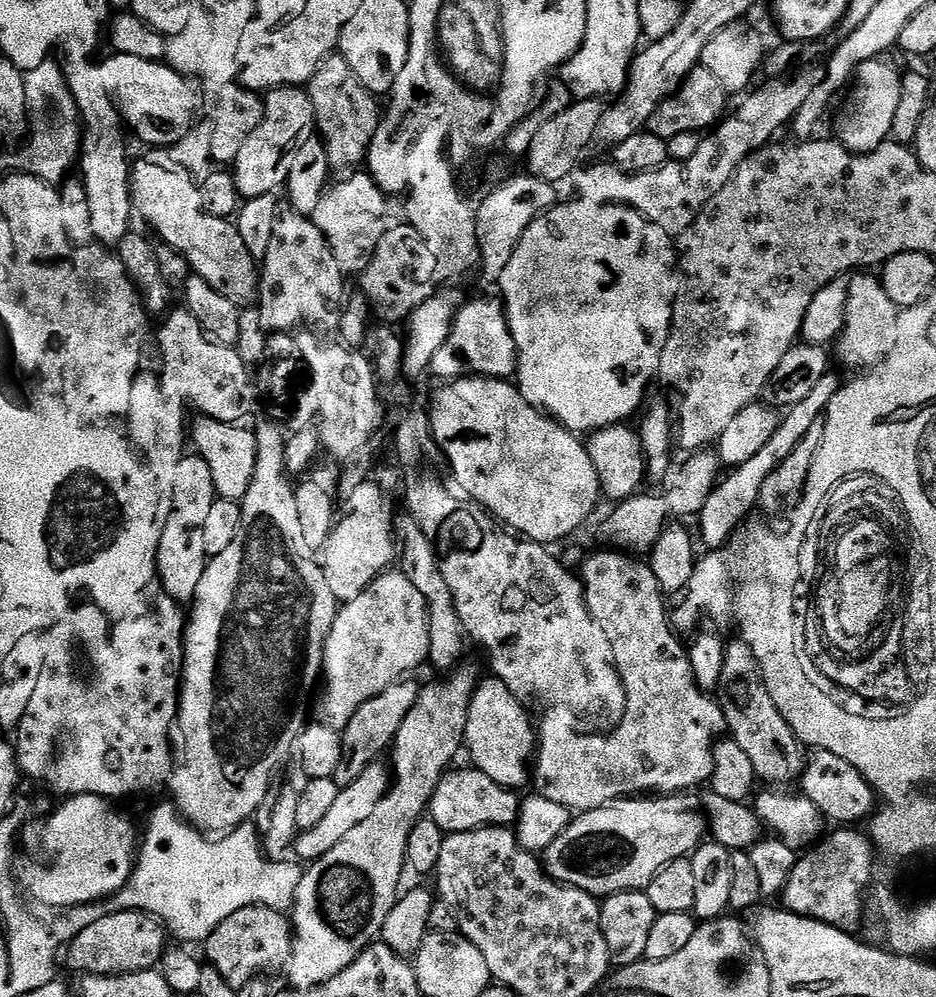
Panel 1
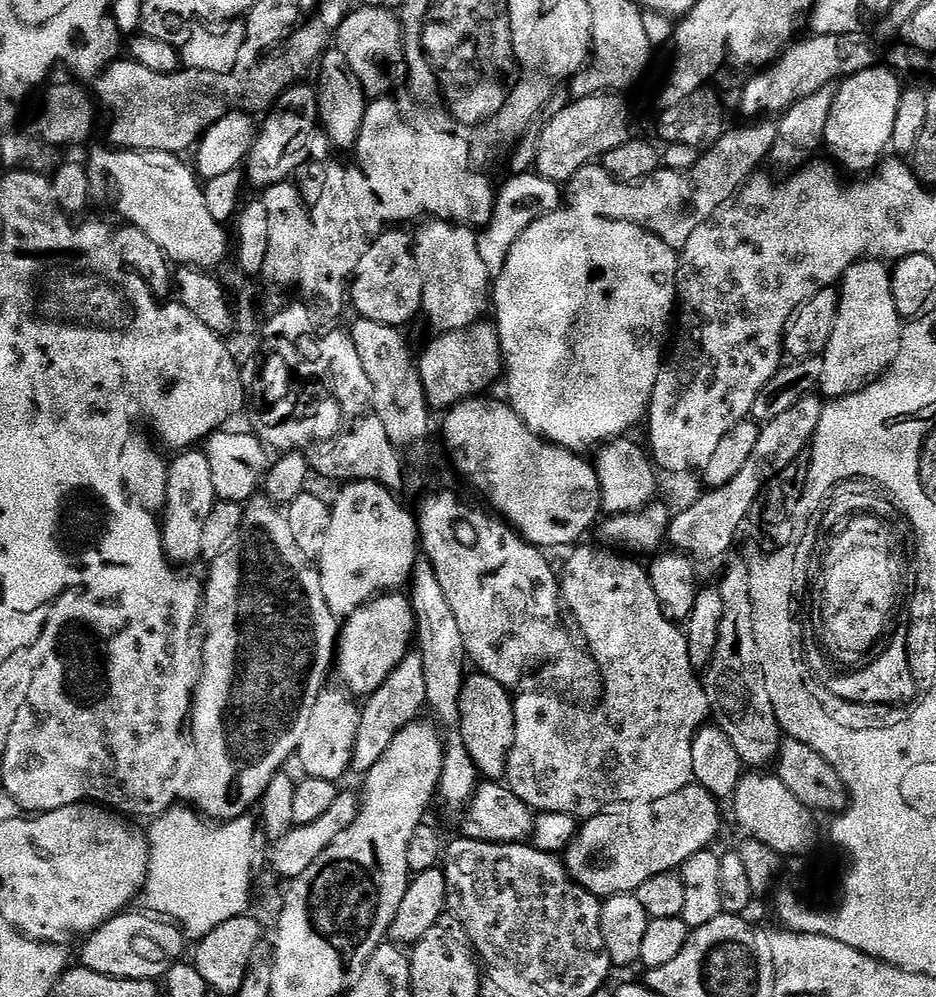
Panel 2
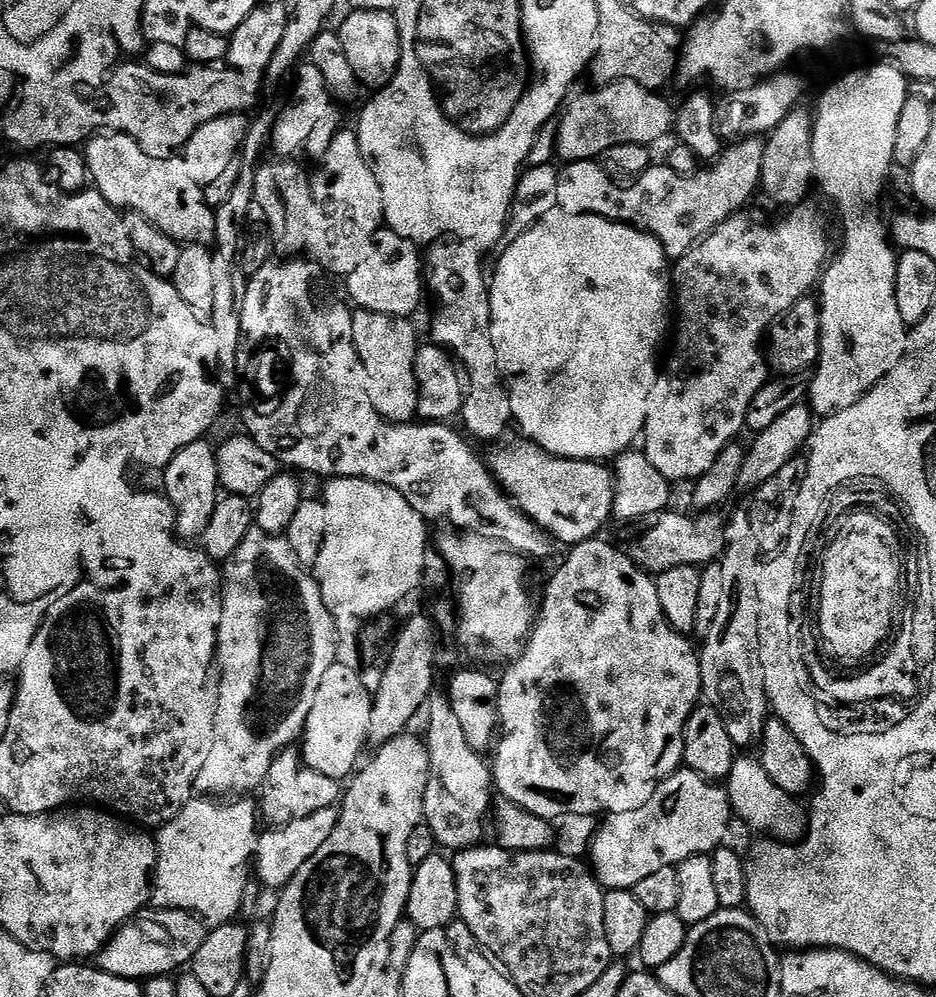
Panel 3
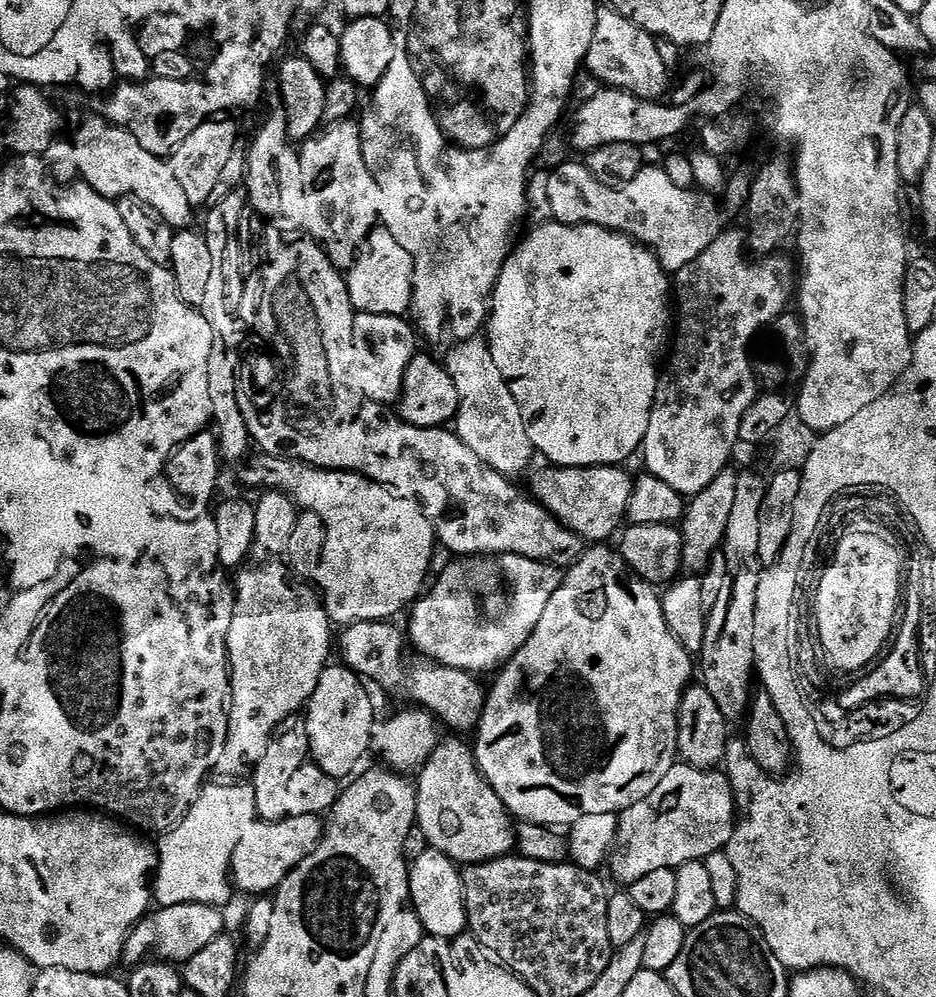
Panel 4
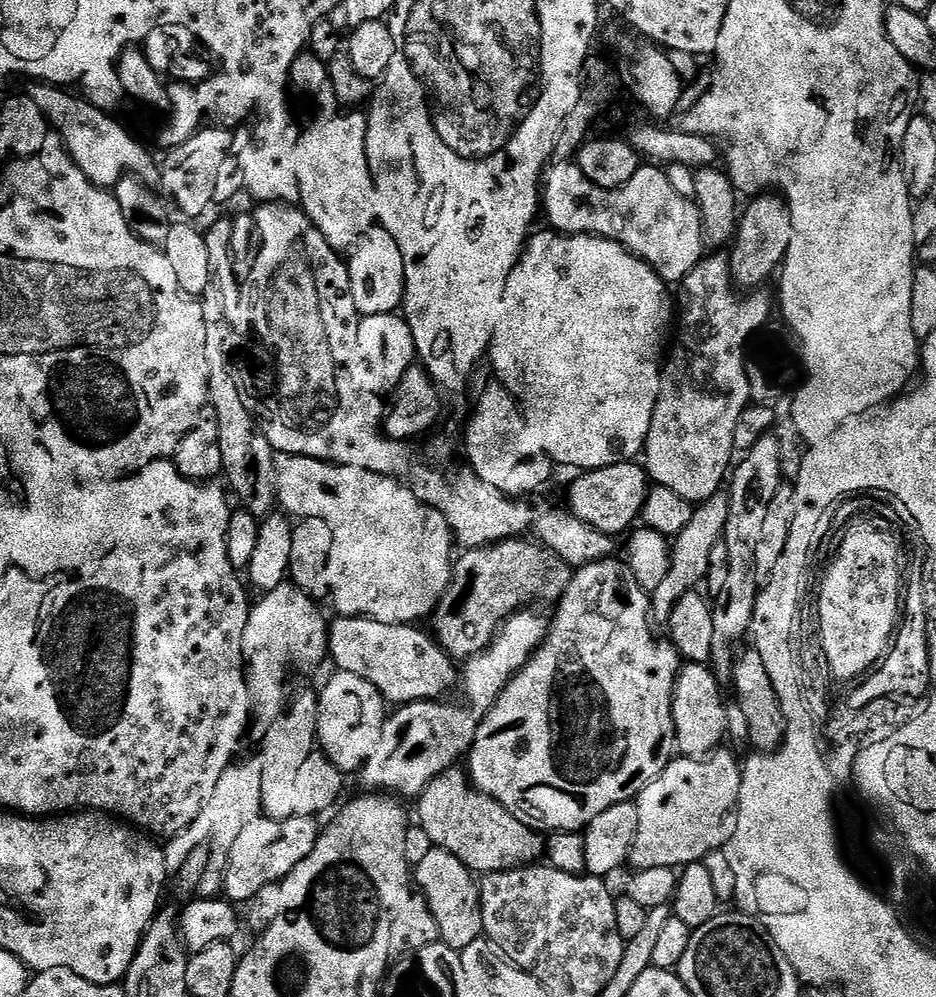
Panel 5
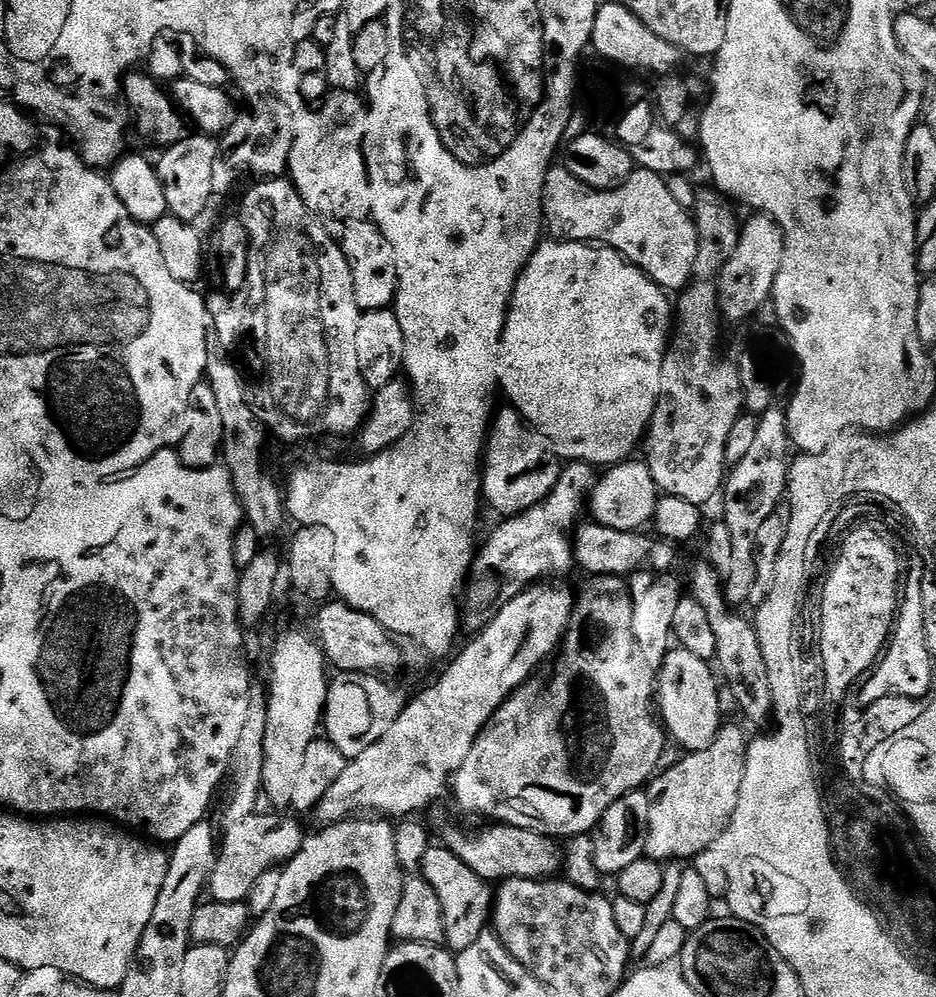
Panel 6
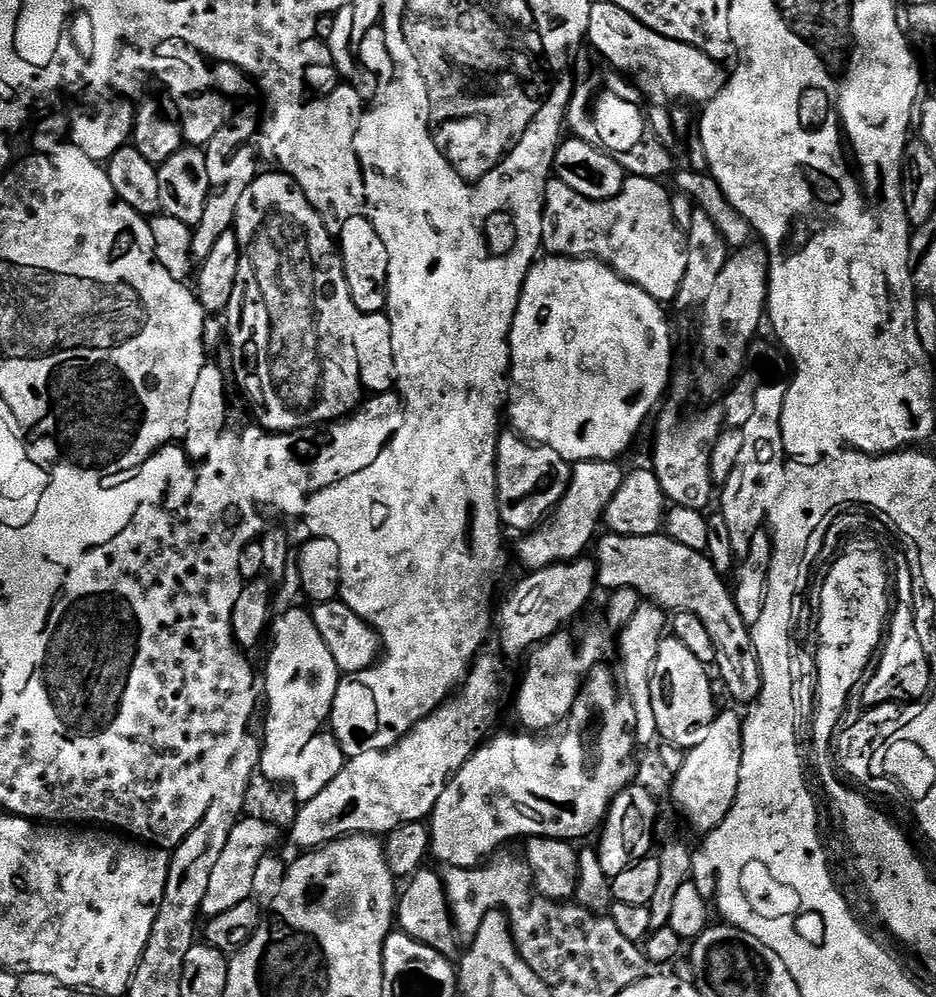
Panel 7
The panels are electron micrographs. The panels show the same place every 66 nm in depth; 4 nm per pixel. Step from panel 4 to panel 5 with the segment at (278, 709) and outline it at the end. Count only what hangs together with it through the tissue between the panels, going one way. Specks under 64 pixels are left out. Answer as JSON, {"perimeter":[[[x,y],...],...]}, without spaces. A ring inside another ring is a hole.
{"perimeter":[[[285,582],[276,589],[263,593],[259,597],[260,601],[257,604],[255,601],[249,607],[238,636],[238,652],[242,657],[247,695],[253,705],[261,704],[264,708],[272,708],[283,702],[284,683],[288,680],[288,667],[291,664],[296,668],[312,668],[326,660],[328,624],[323,614],[312,608],[308,596],[305,589]]]}

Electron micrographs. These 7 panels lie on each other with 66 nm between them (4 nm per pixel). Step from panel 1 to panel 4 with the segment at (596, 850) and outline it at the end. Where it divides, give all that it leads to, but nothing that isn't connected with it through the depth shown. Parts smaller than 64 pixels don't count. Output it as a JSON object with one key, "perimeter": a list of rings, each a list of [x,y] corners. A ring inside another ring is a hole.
{"perimeter":[[[677,762],[645,800],[619,813],[620,829],[610,853],[613,878],[621,886],[627,886],[638,882],[638,878],[651,874],[653,870],[675,870],[692,860],[703,862],[710,854],[727,849],[738,823],[736,801],[738,796],[733,792],[731,782],[723,771],[701,770],[690,764]]]}

